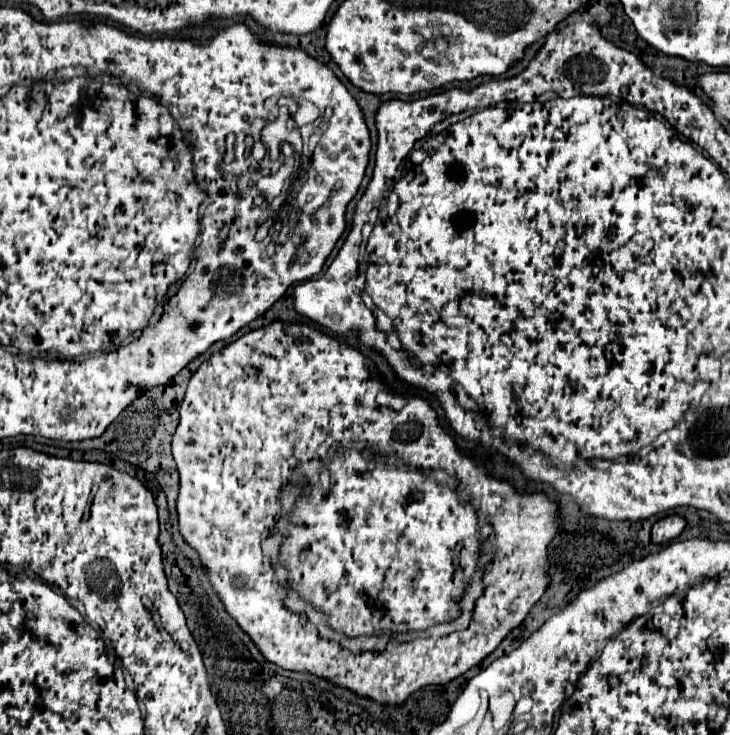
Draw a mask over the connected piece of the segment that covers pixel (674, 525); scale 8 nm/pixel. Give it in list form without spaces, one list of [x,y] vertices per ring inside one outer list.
[[[665,516],[659,518],[651,530],[651,540],[653,544],[667,544],[675,540],[685,528],[685,518],[683,516]]]

